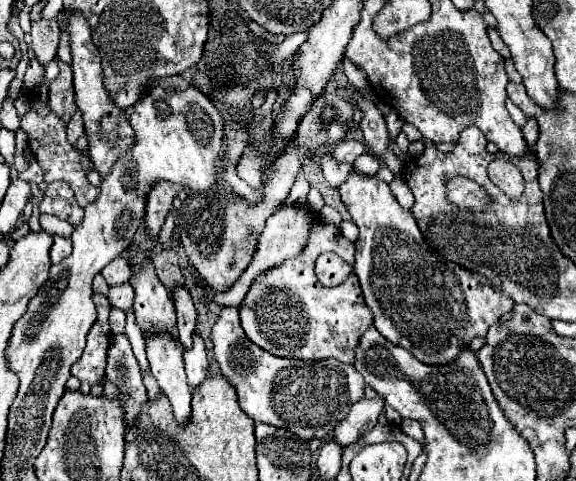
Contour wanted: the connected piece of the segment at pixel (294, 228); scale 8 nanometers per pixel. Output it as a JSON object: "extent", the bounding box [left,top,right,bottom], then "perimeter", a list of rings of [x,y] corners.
{"extent":[215,204,317,308],"perimeter":[[[309,204],[293,206],[293,208],[285,206],[285,208],[281,208],[279,212],[275,212],[275,214],[267,220],[267,226],[265,226],[265,230],[263,230],[263,234],[261,234],[261,238],[259,238],[257,252],[255,252],[253,262],[249,264],[249,268],[247,268],[247,270],[241,274],[241,278],[231,286],[231,290],[227,290],[227,292],[223,292],[223,294],[217,294],[217,296],[215,296],[215,302],[221,304],[221,306],[237,306],[237,308],[239,308],[239,306],[241,306],[241,300],[245,298],[245,294],[247,294],[247,290],[249,290],[249,286],[251,286],[251,282],[255,280],[257,274],[261,274],[263,270],[267,270],[267,268],[271,268],[271,266],[281,264],[281,262],[287,260],[287,258],[297,256],[297,254],[303,250],[303,246],[307,244],[309,220],[311,220],[315,214],[317,214],[317,212],[311,210]]]}

